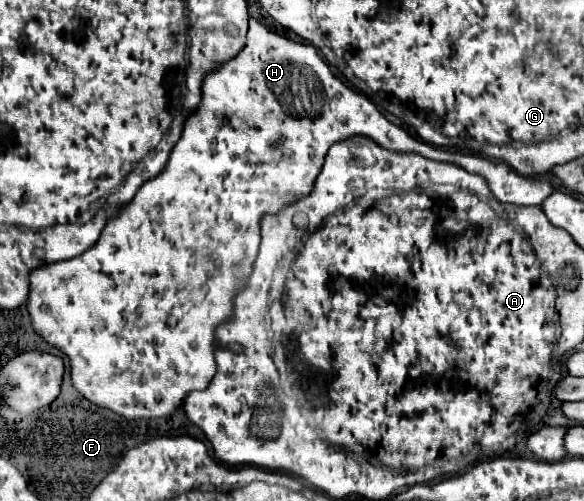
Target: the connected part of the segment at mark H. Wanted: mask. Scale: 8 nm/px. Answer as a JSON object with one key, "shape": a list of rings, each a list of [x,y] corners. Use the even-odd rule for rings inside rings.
{"shape":[[[250,18],[250,30],[248,30],[248,40],[246,46],[228,62],[224,62],[222,66],[214,68],[214,72],[208,72],[206,78],[202,80],[202,100],[198,104],[198,108],[186,118],[184,122],[184,130],[180,140],[176,142],[176,146],[170,152],[168,164],[166,168],[144,182],[144,186],[140,186],[140,190],[134,196],[134,204],[128,202],[124,206],[120,206],[118,216],[110,218],[98,238],[98,242],[92,246],[92,250],[86,250],[84,254],[58,262],[58,264],[48,264],[48,266],[58,266],[58,268],[34,268],[30,272],[30,294],[28,294],[28,302],[26,302],[26,310],[28,316],[32,320],[32,328],[34,332],[46,340],[52,348],[58,348],[70,362],[70,378],[74,388],[92,404],[100,406],[100,408],[108,408],[128,420],[140,420],[140,418],[162,418],[168,416],[172,412],[176,412],[184,398],[194,392],[194,390],[204,390],[212,376],[216,374],[216,360],[214,360],[214,350],[216,350],[216,342],[214,342],[214,332],[218,328],[218,324],[222,324],[226,318],[232,318],[233,315],[233,299],[235,297],[234,278],[242,277],[247,273],[247,279],[252,271],[252,264],[258,254],[258,246],[260,246],[260,220],[266,214],[278,214],[282,212],[284,206],[298,202],[300,198],[306,198],[306,194],[312,192],[314,182],[322,170],[324,164],[324,156],[330,150],[332,144],[342,142],[346,138],[352,136],[366,136],[372,142],[378,142],[378,146],[390,150],[390,152],[404,152],[404,154],[420,154],[424,158],[430,160],[438,160],[438,162],[448,162],[448,164],[456,164],[462,166],[466,172],[478,174],[482,178],[486,178],[494,198],[498,202],[508,202],[508,204],[516,204],[516,206],[540,206],[550,194],[552,194],[552,184],[544,178],[528,178],[528,176],[520,176],[516,170],[512,170],[508,164],[502,162],[490,162],[488,158],[482,158],[478,154],[462,154],[462,152],[450,152],[450,150],[442,150],[436,146],[430,146],[422,140],[412,138],[406,130],[394,126],[392,122],[388,122],[380,110],[360,92],[354,92],[352,88],[348,88],[346,84],[342,84],[342,80],[338,80],[336,76],[332,76],[328,64],[316,54],[316,48],[312,44],[302,44],[302,42],[294,42],[288,40],[276,32],[270,32],[264,24],[260,24],[258,20]],[[212,272],[220,272],[220,278],[210,280]]]}

